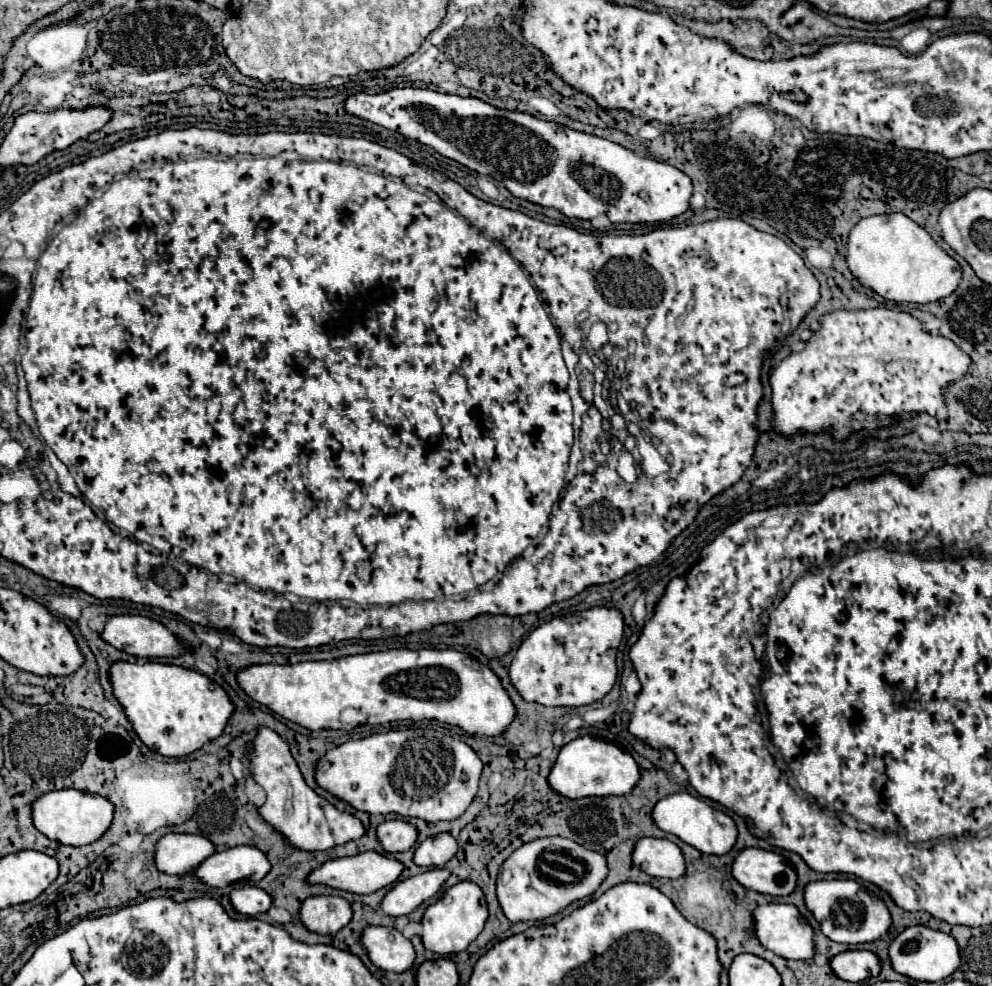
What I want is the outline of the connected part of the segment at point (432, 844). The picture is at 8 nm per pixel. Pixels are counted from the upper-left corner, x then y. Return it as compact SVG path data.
M444 832L418 844L414 862L424 868L442 868L450 858L454 858L456 852L458 852L458 840L452 834Z

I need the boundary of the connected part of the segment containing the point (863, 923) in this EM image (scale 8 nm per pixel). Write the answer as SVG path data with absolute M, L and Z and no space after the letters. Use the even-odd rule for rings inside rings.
M822 880L810 882L804 892L806 906L812 910L814 918L820 922L822 932L834 940L844 944L862 944L880 940L890 928L890 910L888 906L868 894L856 880Z

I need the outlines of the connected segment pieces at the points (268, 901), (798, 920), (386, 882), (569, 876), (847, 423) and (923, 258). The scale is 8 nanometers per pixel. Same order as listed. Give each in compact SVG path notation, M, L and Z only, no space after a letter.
M244 886L244 888L236 888L230 892L230 900L232 906L246 916L256 916L260 912L268 912L272 906L272 898L270 894L266 894L266 890L258 888L258 886Z
M762 904L754 912L756 934L764 948L790 960L808 960L816 954L814 950L814 928L792 904Z
M362 852L356 856L348 856L348 858L336 858L326 862L324 866L316 868L310 876L308 882L312 884L326 884L332 888L340 888L340 890L348 890L348 892L356 892L356 894L372 894L384 886L390 886L398 880L398 876L402 874L404 864L400 860L388 858L384 854L378 852Z
M552 836L538 838L520 846L500 868L498 874L498 900L510 922L546 920L576 900L592 896L602 880L608 876L606 856L590 852L574 840Z
M866 308L866 310L834 310L834 312L828 312L820 318L820 328L812 332L812 336L806 340L806 346L804 350L800 352L792 352L788 354L784 360L780 360L776 366L770 368L770 386L772 386L772 430L784 438L794 438L796 434L830 434L834 436L836 440L846 440L846 432L850 432L850 426L854 430L858 430L858 422L852 420L852 414L854 412L864 412L866 416L880 416L880 414L886 414L890 418L898 418L898 420L910 420L912 416L916 414L930 414L930 416L936 416L942 408L944 408L944 394L948 390L948 386L952 382L956 382L958 378L962 378L966 374L970 366L970 356L960 350L958 346L954 346L954 342L950 342L948 338L944 336L934 336L930 334L928 330L922 328L922 322L918 318L914 318L912 314L908 312L896 312L896 310L890 310L890 308Z
M882 214L862 218L850 232L848 268L868 288L884 300L928 304L950 296L962 278L962 266L948 256L934 238L906 214Z

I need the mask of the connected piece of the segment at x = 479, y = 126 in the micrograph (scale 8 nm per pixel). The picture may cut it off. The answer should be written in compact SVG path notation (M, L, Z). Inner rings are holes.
M392 88L382 94L356 94L346 100L346 112L380 124L388 130L396 130L406 138L418 140L434 148L438 154L460 162L462 166L476 170L478 174L492 176L502 182L516 198L524 198L528 202L550 206L566 214L568 218L592 220L600 214L608 216L610 222L630 222L630 224L654 224L668 222L680 214L684 214L690 206L692 196L692 180L680 172L678 168L646 160L636 156L632 150L614 144L606 138L598 138L592 134L576 132L556 122L546 122L536 116L524 112L508 112L498 110L478 98L460 98L452 94L438 94L428 88Z

